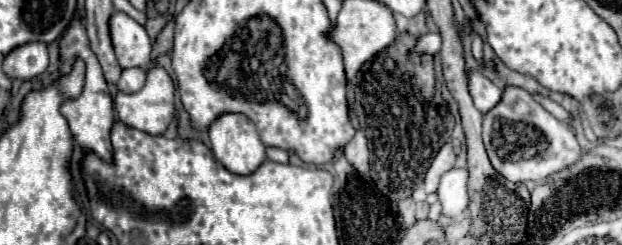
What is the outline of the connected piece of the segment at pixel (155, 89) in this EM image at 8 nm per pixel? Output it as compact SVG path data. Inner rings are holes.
M152 67L148 71L146 85L138 93L132 93L132 95L118 93L118 97L114 99L116 117L120 117L120 121L128 127L134 127L150 135L160 135L168 129L168 125L174 119L174 95L176 95L176 87L172 77L162 67ZM118 109L120 109L120 115L118 115Z

